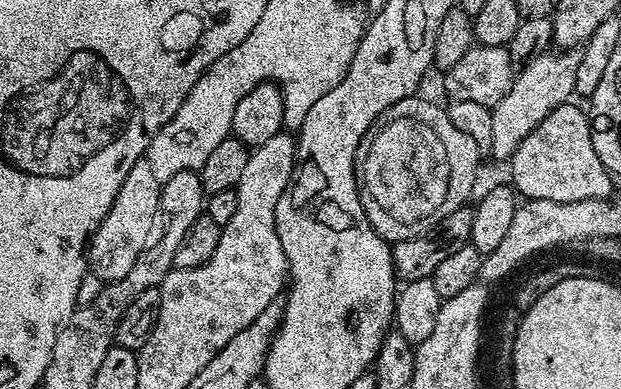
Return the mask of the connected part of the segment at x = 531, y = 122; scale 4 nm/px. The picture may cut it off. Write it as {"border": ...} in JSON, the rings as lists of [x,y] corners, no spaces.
{"border":[[[561,49],[554,53],[546,53],[535,57],[529,63],[524,64],[516,72],[511,89],[503,101],[499,101],[491,109],[491,149],[488,154],[497,159],[512,160],[515,149],[531,133],[535,127],[556,107],[570,102],[574,98],[575,69],[579,69],[580,50]]]}

